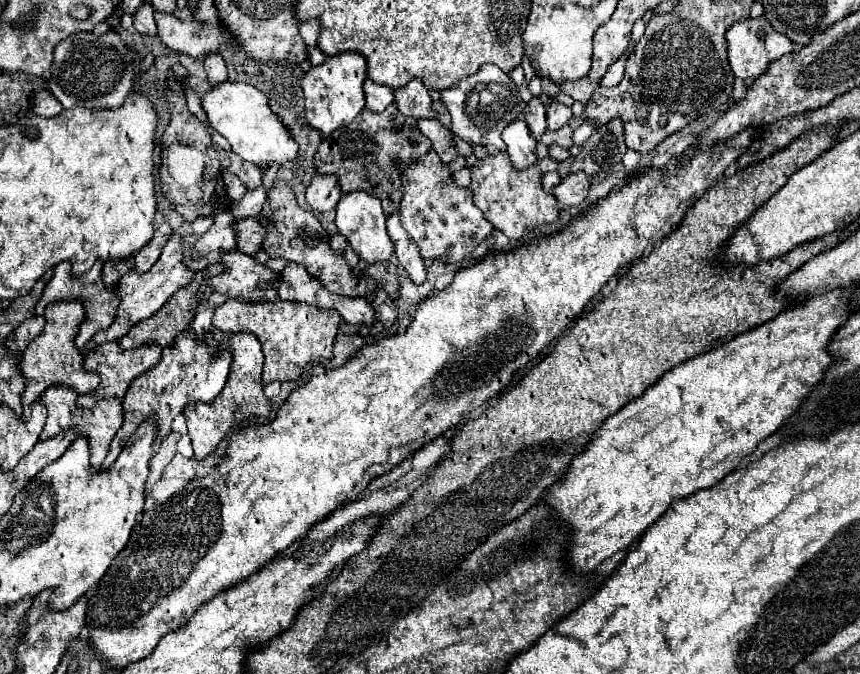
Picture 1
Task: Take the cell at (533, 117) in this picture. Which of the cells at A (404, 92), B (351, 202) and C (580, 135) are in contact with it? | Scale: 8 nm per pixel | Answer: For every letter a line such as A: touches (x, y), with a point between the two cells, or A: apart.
A: apart
B: apart
C: apart

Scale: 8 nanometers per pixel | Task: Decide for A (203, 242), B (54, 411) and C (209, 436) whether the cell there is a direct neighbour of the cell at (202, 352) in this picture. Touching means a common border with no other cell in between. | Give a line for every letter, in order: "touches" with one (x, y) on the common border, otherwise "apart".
A: apart
B: touches (114, 434)
C: touches (225, 383)

